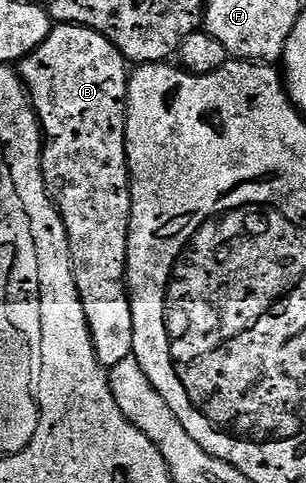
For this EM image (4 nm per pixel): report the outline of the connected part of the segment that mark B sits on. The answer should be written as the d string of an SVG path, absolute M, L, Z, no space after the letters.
M60 22L53 27L51 34L42 42L42 46L38 46L29 56L19 61L18 76L30 97L30 103L36 112L36 118L40 122L40 131L42 133L40 169L44 175L44 185L51 203L60 214L60 220L64 223L68 241L70 242L73 278L82 302L82 310L86 314L86 322L88 323L87 335L92 341L97 362L105 370L111 370L118 366L120 362L126 362L130 359L132 356L132 343L134 342L132 311L128 301L128 286L126 283L128 275L128 220L132 216L132 190L128 183L128 159L126 158L126 146L124 145L126 142L126 122L124 118L128 103L130 68L118 49L104 36L99 36L98 33L90 28L81 28L79 25L70 22Z

